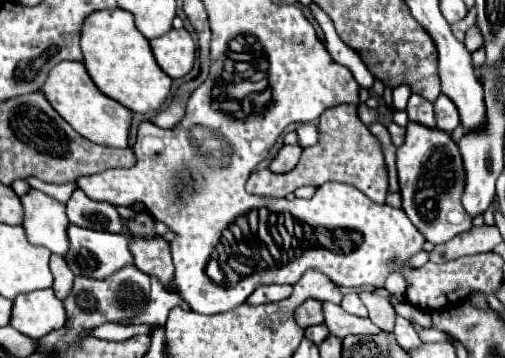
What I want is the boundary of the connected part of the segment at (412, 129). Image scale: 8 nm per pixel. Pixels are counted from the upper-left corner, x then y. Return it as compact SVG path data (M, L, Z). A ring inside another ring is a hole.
M408 122L406 142L398 148L398 176L402 192L402 210L424 232L432 244L442 244L454 236L472 228L472 216L462 206L462 194L466 186L464 162L460 148L450 132L440 128L428 128L420 122Z

